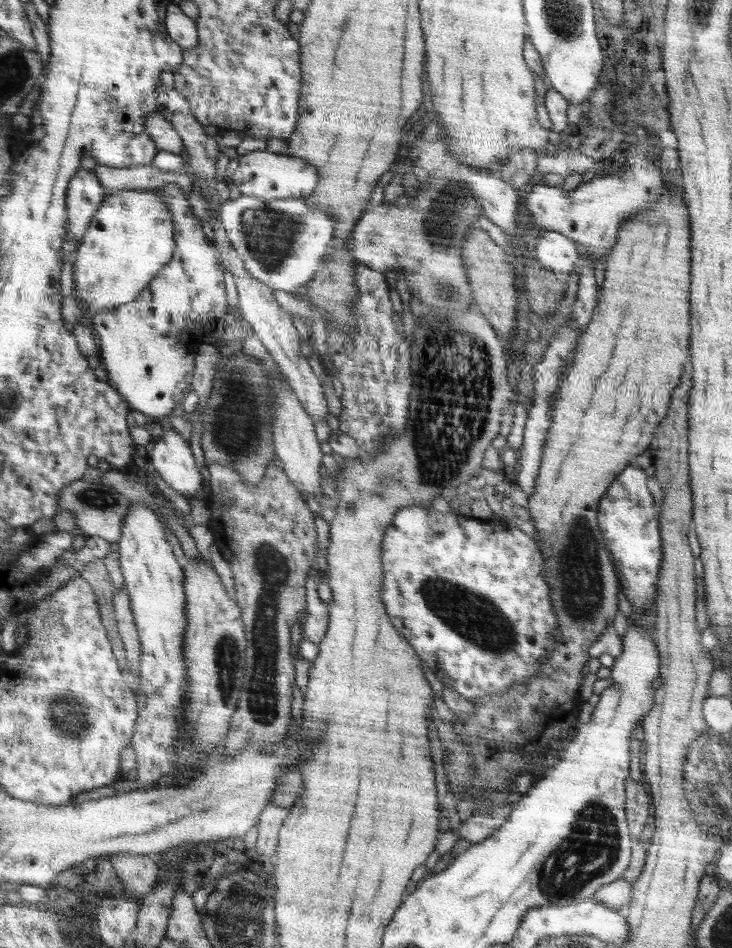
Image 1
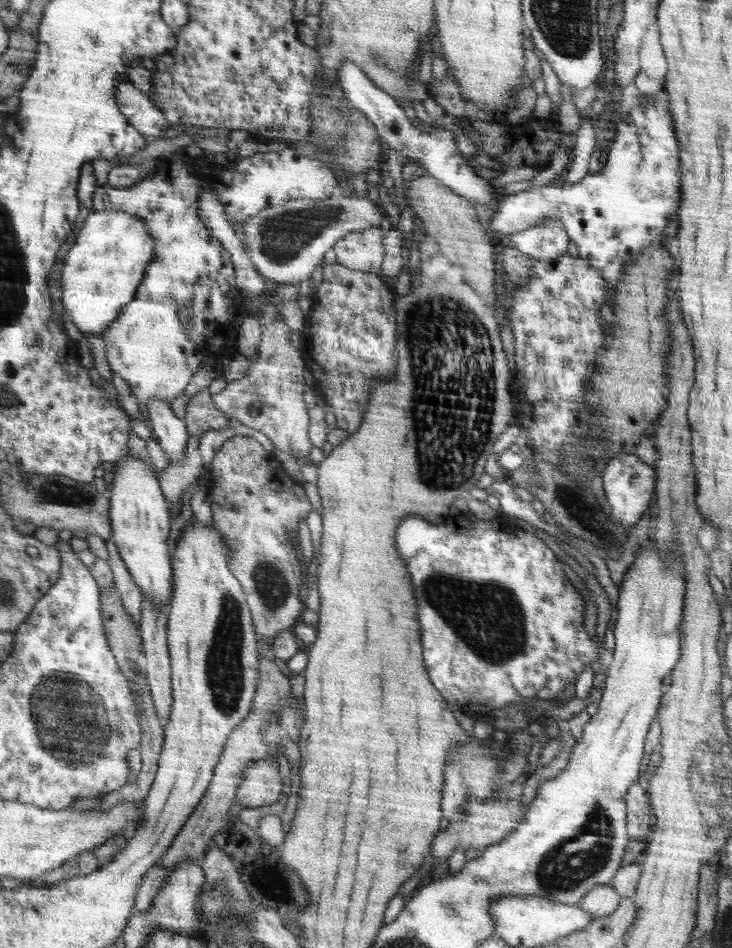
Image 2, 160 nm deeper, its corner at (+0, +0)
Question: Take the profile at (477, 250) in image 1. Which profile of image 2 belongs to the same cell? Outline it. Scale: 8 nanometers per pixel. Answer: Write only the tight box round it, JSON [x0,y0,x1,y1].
[407,173,494,308]

